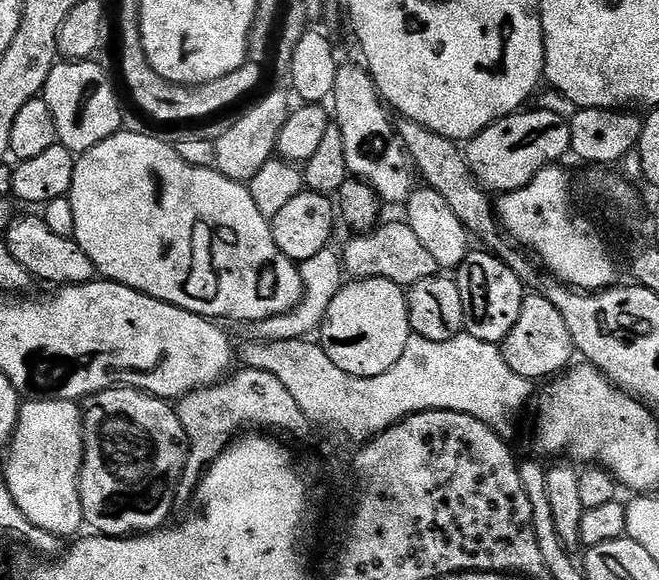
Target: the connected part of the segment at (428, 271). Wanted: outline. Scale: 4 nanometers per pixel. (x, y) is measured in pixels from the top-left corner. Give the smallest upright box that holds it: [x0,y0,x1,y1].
[342,222,438,286]

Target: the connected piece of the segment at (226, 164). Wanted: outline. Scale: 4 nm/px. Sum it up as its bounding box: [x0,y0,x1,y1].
[215,92,290,182]

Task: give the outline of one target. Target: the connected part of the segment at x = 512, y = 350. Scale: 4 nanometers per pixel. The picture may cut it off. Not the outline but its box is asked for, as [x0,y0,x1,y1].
[502,294,577,382]

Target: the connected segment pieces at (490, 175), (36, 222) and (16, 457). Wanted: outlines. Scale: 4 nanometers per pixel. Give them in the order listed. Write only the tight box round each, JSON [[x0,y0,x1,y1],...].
[[466,108,570,194],[6,215,98,286],[3,399,85,538]]

